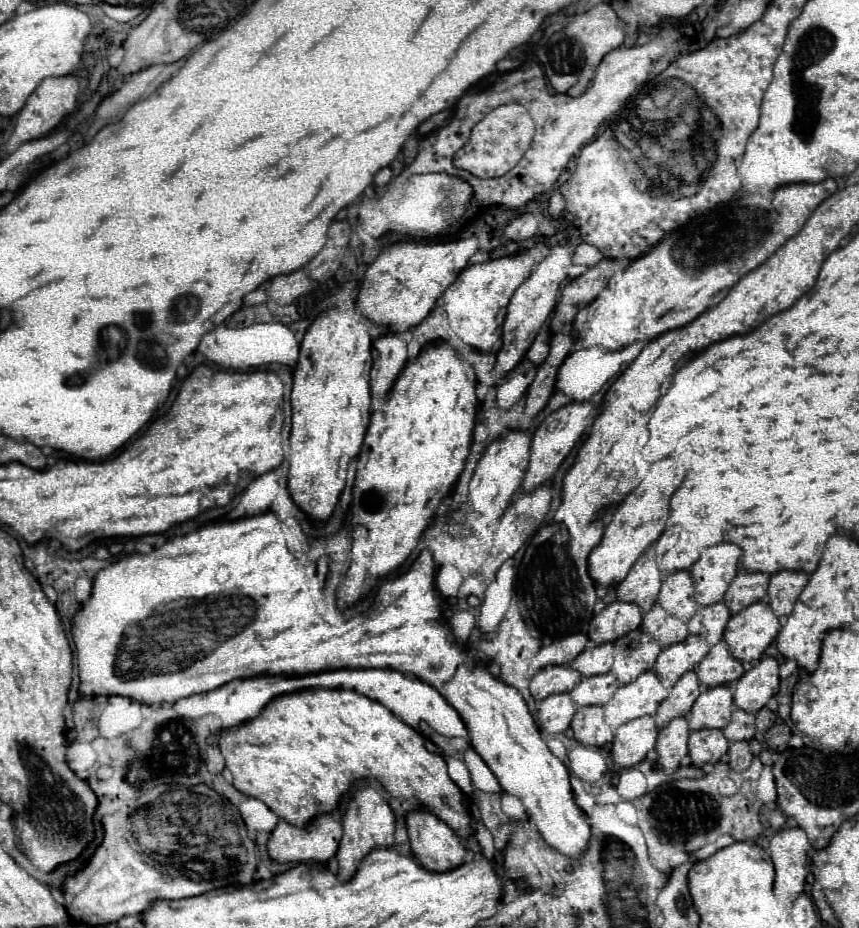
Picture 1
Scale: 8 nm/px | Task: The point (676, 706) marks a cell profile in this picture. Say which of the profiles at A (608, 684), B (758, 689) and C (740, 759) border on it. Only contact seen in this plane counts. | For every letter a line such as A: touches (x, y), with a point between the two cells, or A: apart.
A: apart
B: apart
C: apart

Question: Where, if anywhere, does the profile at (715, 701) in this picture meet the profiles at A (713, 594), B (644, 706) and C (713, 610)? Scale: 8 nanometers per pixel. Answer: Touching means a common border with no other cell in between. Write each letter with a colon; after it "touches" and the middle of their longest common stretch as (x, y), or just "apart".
A: apart
B: apart
C: apart

